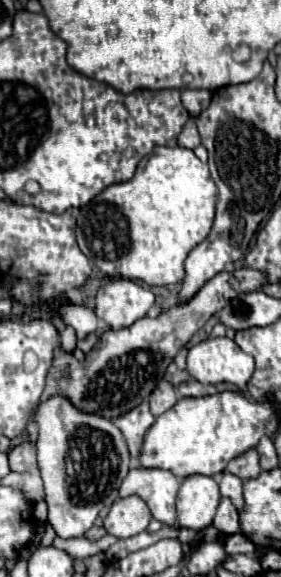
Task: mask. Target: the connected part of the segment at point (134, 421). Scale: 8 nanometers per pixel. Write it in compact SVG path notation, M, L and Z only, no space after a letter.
M142 402L140 406L128 410L126 414L114 418L114 424L120 428L120 432L126 438L132 466L138 464L138 452L140 452L140 446L144 440L144 432L150 428L152 422L154 422L154 416L150 414L148 402Z

